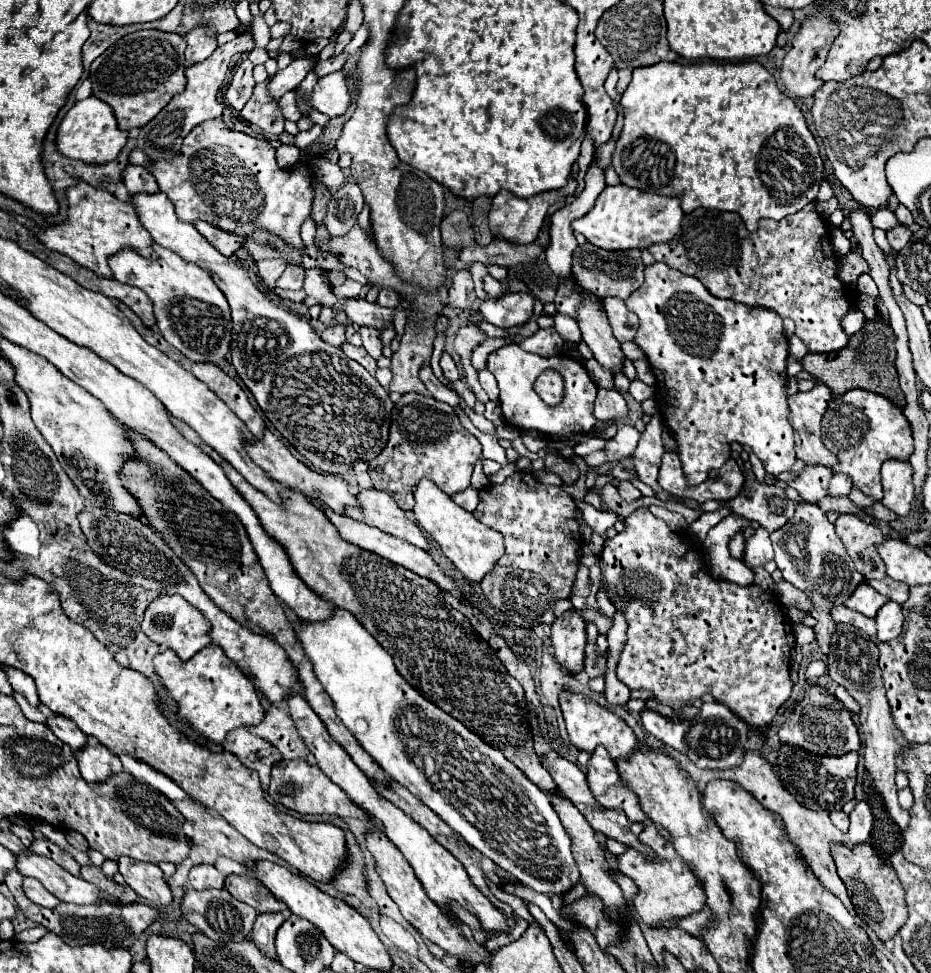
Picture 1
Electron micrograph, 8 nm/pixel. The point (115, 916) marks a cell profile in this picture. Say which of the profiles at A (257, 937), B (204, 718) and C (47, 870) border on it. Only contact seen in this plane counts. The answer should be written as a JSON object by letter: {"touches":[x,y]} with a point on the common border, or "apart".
{"A":"apart","B":"apart","C":{"touches":[80,903]}}

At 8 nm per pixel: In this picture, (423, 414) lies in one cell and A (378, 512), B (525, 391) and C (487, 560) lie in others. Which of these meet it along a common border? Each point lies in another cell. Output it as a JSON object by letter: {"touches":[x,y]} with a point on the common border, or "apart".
{"A":{"touches":[393,499]},"B":"apart","C":{"touches":[431,481]}}

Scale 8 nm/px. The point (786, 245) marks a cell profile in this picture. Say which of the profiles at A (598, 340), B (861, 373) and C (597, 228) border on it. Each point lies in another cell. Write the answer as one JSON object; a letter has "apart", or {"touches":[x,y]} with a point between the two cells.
{"A":"apart","B":{"touches":[831,352]},"C":{"touches":[670,239]}}

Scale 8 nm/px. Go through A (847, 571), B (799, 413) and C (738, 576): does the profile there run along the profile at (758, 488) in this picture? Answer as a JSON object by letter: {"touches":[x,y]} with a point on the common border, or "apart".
{"A":{"touches":[787,522]},"B":"apart","C":{"touches":[740,515]}}

